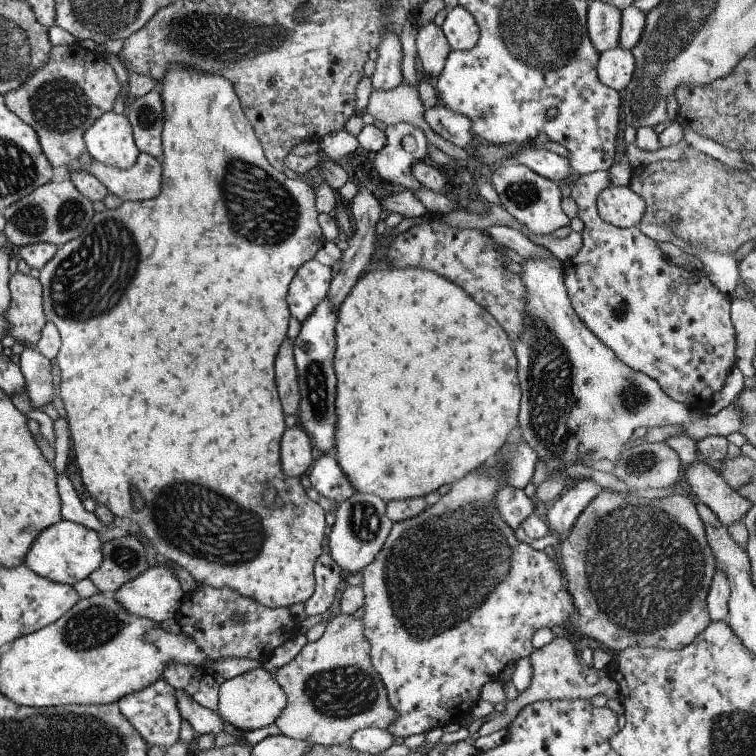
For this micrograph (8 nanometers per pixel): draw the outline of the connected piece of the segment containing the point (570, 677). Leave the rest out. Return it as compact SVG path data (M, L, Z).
M554 636L551 641L528 656L531 665L531 680L529 686L518 693L513 700L504 703L504 710L500 715L482 723L476 724L475 731L479 736L486 736L492 732L505 728L526 704L542 700L555 699L590 699L593 696L618 698L618 684L609 676L607 670L597 670L579 663L579 657L571 641Z

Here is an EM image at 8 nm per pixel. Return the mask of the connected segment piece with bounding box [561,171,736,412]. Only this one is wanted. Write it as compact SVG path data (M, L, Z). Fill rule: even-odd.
M595 171L581 175L570 192L584 227L580 232L582 243L579 252L561 262L569 302L580 321L625 366L652 378L674 401L687 405L691 410L704 412L710 405L711 395L721 389L736 362L730 298L717 289L703 270L688 272L673 265L661 253L656 242L647 238L637 226L620 229L602 221L596 211L596 198L609 185L608 172Z

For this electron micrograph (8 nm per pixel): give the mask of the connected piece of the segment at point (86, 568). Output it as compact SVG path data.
M59 519L45 527L34 539L26 552L23 564L31 572L54 583L73 586L88 578L102 561L102 542L98 534L82 524Z

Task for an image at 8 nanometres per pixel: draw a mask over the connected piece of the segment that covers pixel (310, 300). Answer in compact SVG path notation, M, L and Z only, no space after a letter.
M311 259L304 262L289 283L286 303L290 316L303 322L327 295L333 270Z

